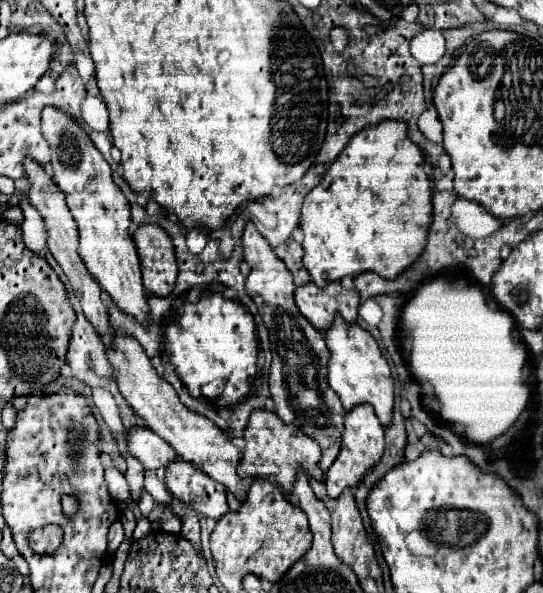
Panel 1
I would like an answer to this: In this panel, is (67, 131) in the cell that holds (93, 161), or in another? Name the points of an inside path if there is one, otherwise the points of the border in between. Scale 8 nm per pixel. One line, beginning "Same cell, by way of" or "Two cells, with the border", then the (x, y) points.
Same cell, by way of (96, 157)

